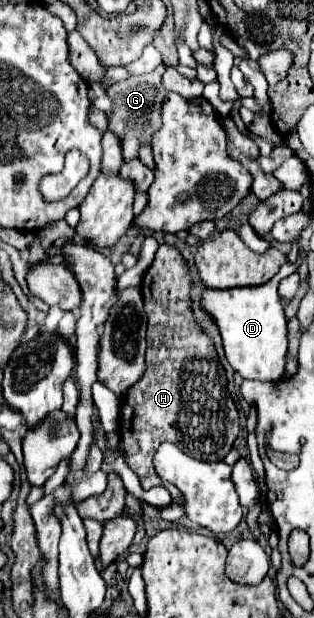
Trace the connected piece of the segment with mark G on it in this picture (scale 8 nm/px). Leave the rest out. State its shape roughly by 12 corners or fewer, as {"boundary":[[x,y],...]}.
{"boundary":[[166,66],[108,92],[124,162],[160,124]]}

